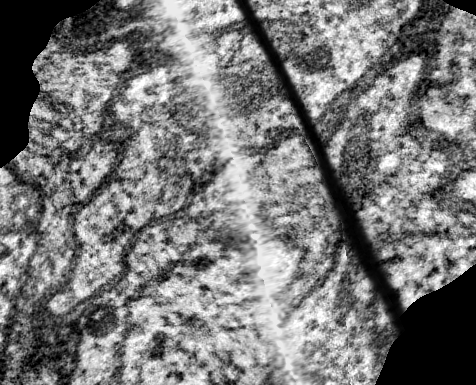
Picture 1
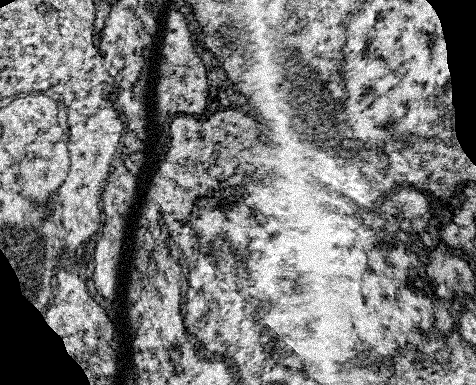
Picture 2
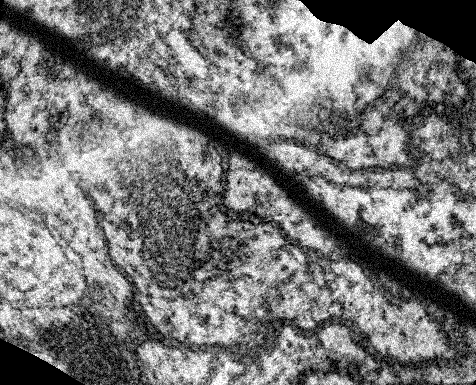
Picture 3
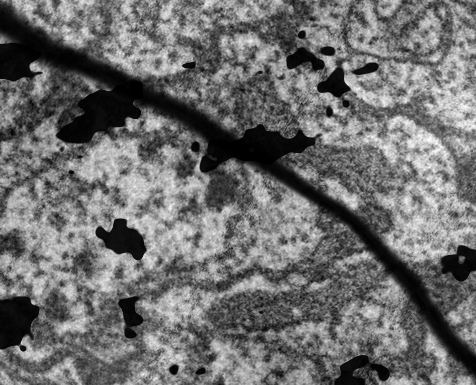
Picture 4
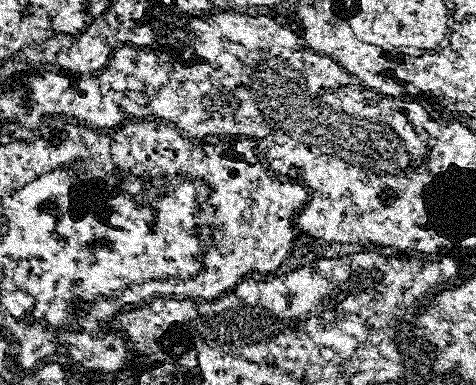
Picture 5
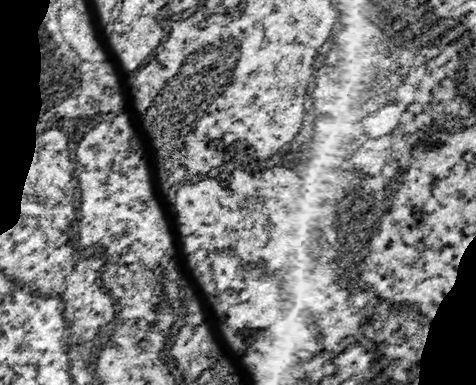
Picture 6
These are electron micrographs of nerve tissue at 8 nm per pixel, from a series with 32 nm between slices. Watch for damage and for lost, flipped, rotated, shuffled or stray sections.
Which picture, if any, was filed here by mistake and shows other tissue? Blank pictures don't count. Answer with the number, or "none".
none

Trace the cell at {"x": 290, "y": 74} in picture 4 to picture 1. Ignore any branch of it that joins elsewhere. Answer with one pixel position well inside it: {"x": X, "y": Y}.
{"x": 295, "y": 41}

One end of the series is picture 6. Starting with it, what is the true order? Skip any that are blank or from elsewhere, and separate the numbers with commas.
6, 3, 5, 2, 1, 4

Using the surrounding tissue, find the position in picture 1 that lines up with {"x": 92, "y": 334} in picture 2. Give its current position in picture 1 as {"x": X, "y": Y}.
{"x": 82, "y": 98}

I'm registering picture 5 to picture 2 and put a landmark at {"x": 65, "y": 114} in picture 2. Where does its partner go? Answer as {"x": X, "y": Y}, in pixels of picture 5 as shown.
{"x": 413, "y": 51}

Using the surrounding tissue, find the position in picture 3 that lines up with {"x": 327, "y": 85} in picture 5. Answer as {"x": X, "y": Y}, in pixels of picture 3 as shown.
{"x": 126, "y": 231}

